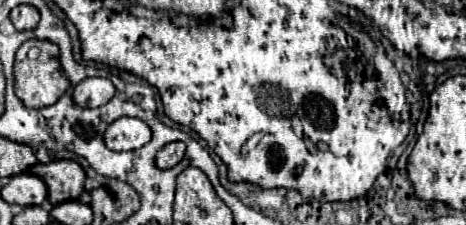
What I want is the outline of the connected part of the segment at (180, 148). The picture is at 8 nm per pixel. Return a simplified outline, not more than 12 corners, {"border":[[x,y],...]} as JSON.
{"border":[[176,141],[156,155],[158,169],[170,169],[182,161],[186,145]]}

